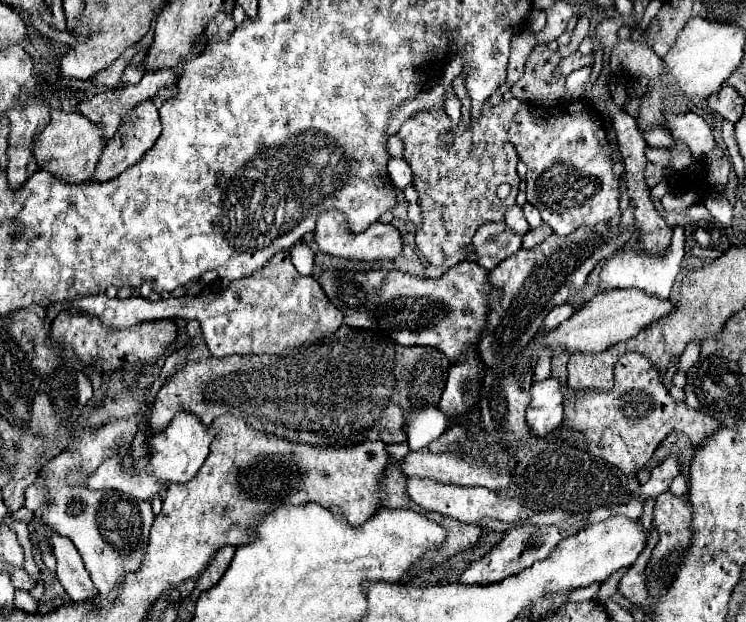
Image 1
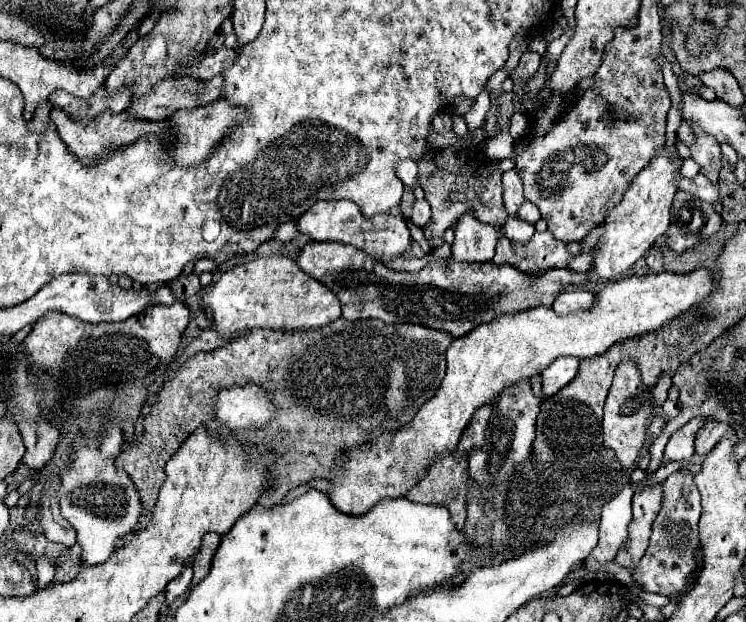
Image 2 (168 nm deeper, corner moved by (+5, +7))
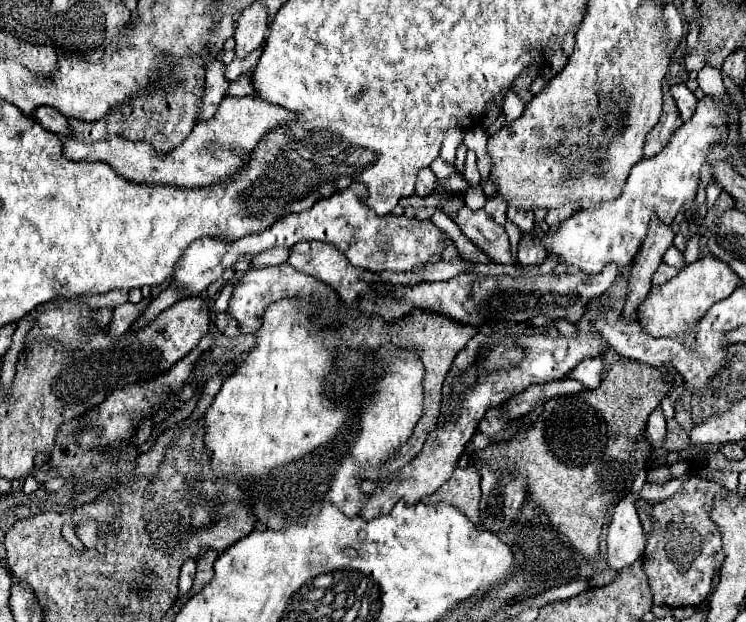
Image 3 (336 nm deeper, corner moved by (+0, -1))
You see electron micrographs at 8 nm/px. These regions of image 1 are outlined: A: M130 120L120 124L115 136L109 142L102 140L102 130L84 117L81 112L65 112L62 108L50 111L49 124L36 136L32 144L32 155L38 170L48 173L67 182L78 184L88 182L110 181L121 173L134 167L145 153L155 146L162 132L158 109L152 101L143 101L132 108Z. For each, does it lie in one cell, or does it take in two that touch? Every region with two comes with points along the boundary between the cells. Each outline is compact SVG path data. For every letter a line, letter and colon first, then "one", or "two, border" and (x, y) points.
A: two, border (105, 143), (91, 176), (86, 180)

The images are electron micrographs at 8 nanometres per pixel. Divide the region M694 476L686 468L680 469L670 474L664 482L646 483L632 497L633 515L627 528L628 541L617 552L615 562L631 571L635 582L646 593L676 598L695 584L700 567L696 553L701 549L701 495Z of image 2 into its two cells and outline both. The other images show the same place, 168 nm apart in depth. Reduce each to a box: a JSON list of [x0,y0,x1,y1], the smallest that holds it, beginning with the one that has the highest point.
[[632,468,701,598],[615,482,663,571]]

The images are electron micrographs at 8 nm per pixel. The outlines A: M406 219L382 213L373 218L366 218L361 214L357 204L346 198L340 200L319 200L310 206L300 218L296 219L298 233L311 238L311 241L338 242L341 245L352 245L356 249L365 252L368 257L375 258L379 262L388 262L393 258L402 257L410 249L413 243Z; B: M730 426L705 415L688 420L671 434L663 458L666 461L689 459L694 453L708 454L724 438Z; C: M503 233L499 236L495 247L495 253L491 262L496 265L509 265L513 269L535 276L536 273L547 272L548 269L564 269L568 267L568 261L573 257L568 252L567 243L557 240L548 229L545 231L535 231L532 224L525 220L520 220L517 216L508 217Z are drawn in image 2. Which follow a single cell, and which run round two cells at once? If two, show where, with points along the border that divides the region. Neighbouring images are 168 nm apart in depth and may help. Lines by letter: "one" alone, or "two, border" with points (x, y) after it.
A: one
B: two, border (712, 418), (706, 421), (697, 431), (694, 441), (695, 452)
C: two, border (535, 231), (527, 242), (512, 241), (502, 233)

